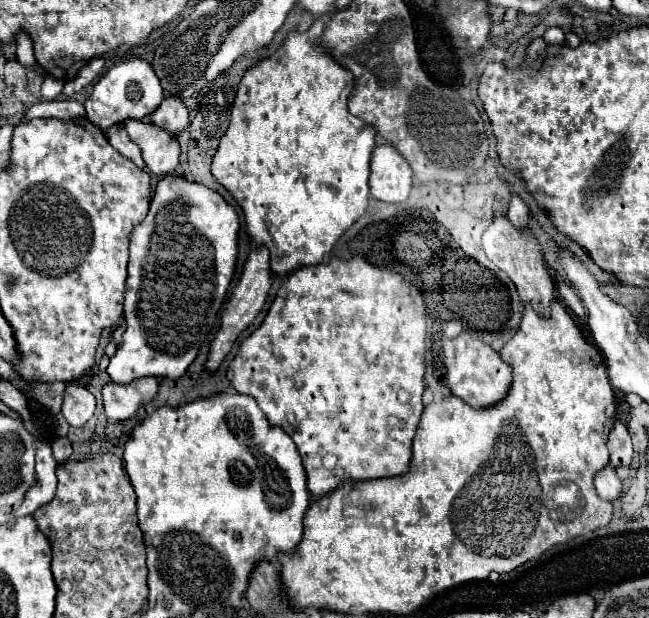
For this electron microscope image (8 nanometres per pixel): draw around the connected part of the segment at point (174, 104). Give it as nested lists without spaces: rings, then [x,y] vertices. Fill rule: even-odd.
[[[165,95],[163,103],[149,117],[149,121],[167,129],[173,135],[179,135],[183,127],[189,123],[189,111],[181,99],[175,99],[175,95]]]

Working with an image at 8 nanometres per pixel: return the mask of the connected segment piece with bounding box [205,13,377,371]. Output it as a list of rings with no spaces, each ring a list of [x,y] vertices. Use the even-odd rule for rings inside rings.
[[[333,13],[317,17],[307,31],[289,31],[281,47],[271,57],[259,61],[245,71],[237,87],[229,129],[221,137],[219,149],[213,157],[211,173],[243,207],[247,233],[251,235],[253,243],[269,247],[271,265],[267,247],[255,245],[249,253],[243,275],[239,277],[231,293],[231,299],[221,313],[221,329],[211,343],[209,359],[205,365],[209,371],[215,371],[221,365],[221,361],[231,353],[233,343],[237,341],[241,331],[253,323],[253,319],[265,305],[273,273],[283,275],[297,269],[301,263],[313,265],[325,261],[335,241],[357,221],[357,217],[367,211],[369,157],[375,147],[377,131],[369,123],[363,123],[363,119],[357,119],[349,113],[347,103],[349,95],[353,93],[355,79],[351,77],[351,71],[341,67],[319,43],[319,37],[325,31],[325,23],[331,15]]]

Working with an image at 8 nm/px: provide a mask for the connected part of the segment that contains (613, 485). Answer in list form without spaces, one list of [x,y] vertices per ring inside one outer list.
[[[611,465],[603,467],[595,475],[595,489],[597,489],[597,495],[607,499],[607,501],[613,501],[613,499],[617,499],[621,495],[621,481],[617,479]]]

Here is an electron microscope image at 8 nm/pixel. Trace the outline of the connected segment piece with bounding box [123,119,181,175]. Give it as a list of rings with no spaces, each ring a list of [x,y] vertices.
[[[125,119],[123,127],[139,145],[149,171],[155,175],[167,175],[175,171],[181,153],[177,139],[171,139],[167,131],[159,131],[159,127],[151,127],[151,123],[141,119]]]

